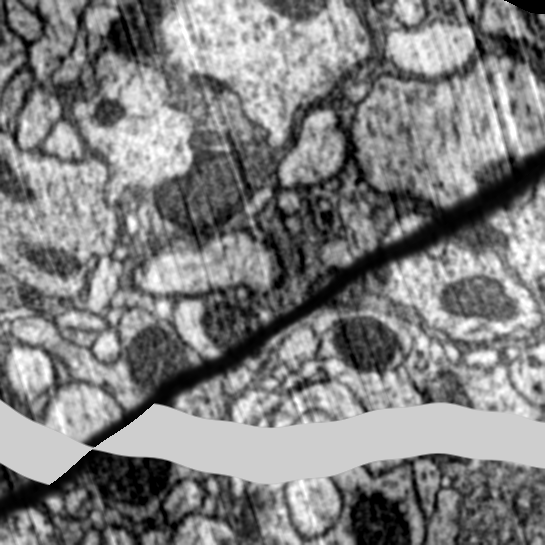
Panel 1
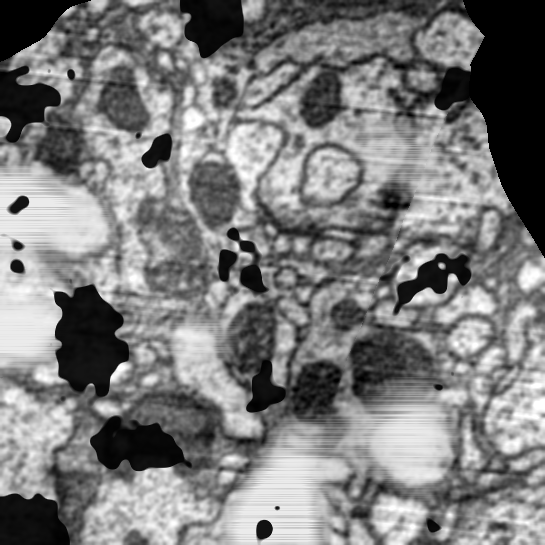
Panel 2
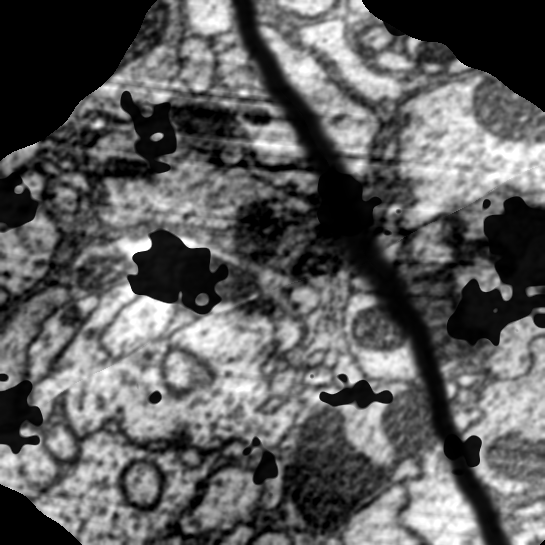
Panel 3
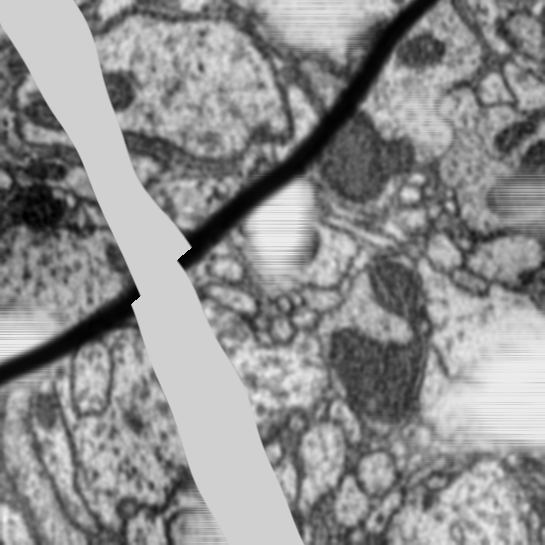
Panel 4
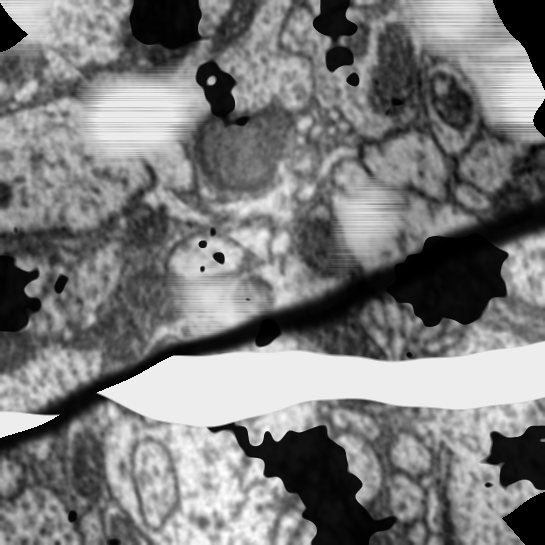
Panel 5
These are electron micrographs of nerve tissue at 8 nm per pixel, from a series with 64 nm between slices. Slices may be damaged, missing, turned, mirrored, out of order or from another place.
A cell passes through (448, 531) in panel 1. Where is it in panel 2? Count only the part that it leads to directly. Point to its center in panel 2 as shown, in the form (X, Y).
(338, 43)

